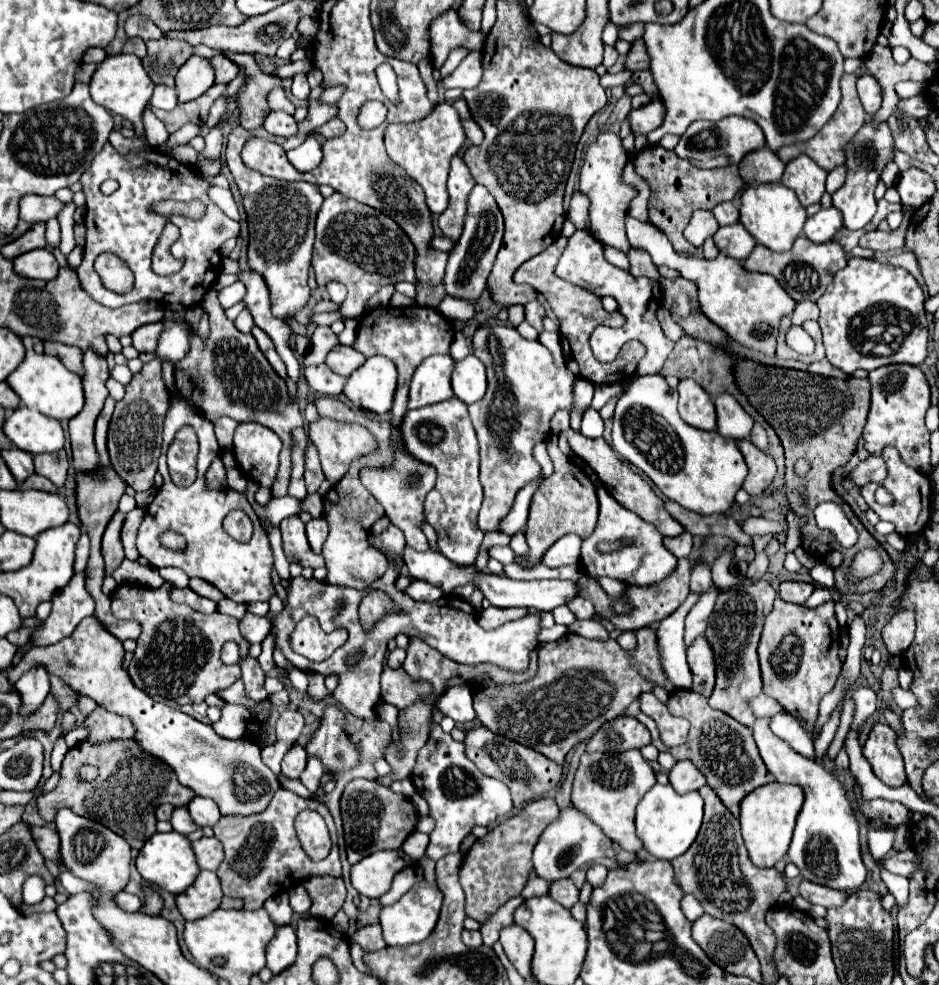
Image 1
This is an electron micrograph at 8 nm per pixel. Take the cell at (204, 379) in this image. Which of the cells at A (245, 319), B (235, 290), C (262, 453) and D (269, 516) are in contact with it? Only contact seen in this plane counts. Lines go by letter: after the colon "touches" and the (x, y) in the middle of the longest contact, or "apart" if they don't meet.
A: touches (238, 329)
B: touches (218, 301)
C: touches (276, 435)
D: touches (279, 497)

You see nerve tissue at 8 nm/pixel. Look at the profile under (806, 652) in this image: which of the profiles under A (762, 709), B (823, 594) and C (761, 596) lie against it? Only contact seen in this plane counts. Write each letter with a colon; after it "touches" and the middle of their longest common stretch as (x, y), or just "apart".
A: touches (774, 699)
B: touches (818, 605)
C: touches (758, 644)

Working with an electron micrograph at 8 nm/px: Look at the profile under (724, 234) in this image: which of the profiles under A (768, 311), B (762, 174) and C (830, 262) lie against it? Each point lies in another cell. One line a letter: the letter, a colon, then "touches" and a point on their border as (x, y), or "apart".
A: touches (730, 256)
B: apart
C: touches (750, 252)

